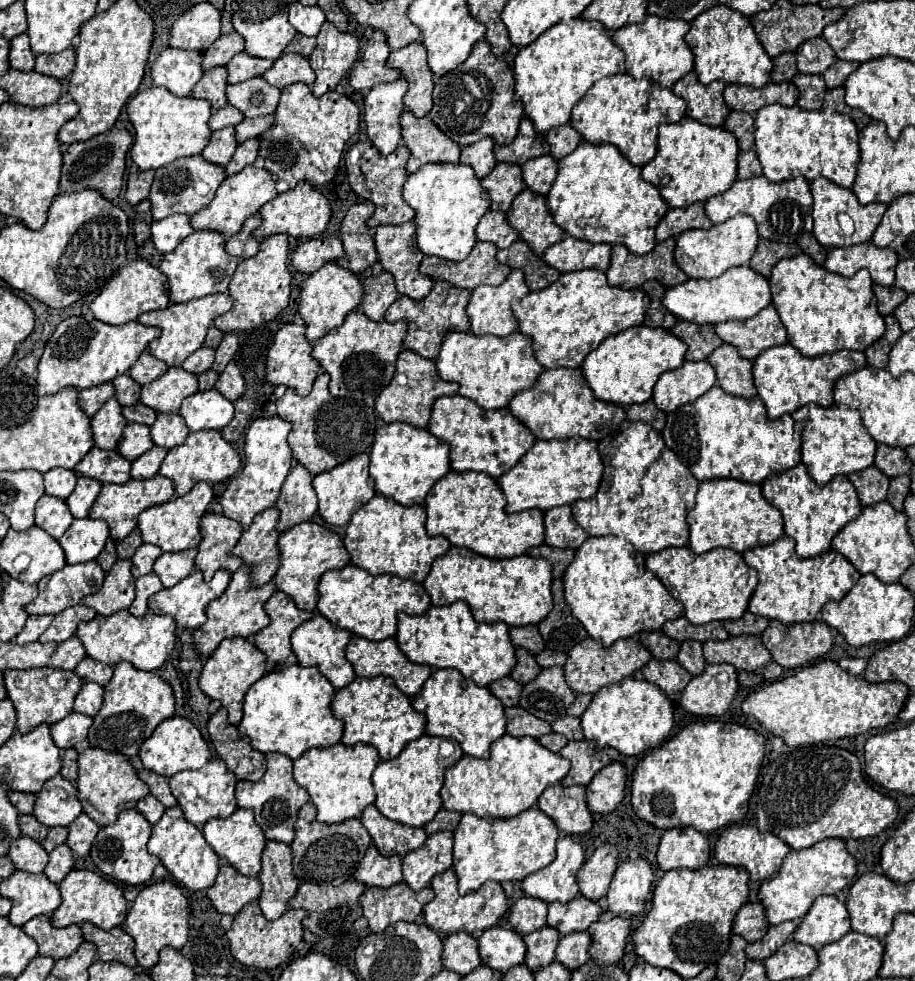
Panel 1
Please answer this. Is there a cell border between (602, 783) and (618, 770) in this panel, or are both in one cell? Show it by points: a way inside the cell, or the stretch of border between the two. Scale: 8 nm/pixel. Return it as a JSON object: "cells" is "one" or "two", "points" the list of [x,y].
{"cells":"one","points":[[608,783]]}

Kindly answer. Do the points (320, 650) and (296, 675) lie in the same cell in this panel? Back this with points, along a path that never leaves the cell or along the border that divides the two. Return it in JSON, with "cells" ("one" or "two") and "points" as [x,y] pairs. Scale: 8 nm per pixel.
{"cells":"two","points":[[298,664],[304,667],[317,665],[322,675],[337,690]]}

